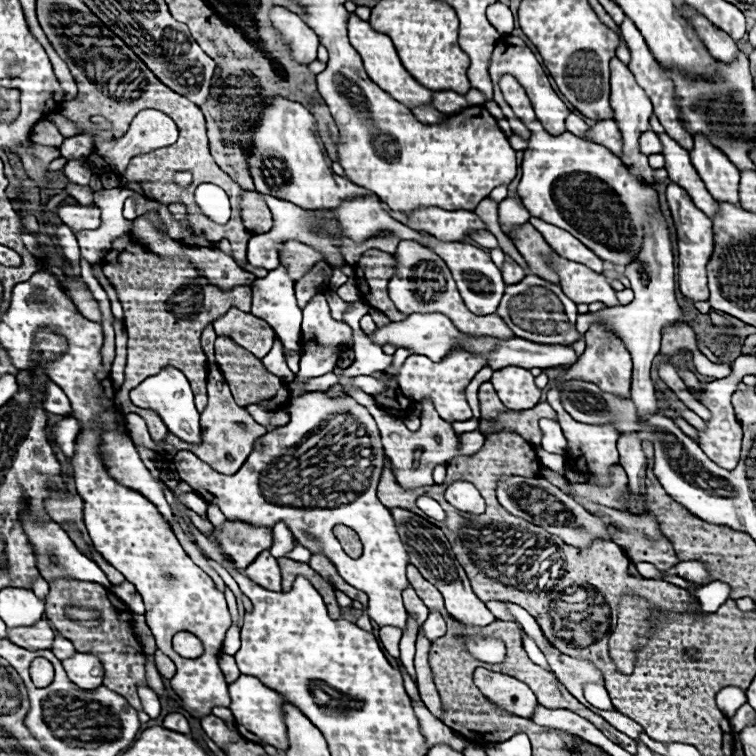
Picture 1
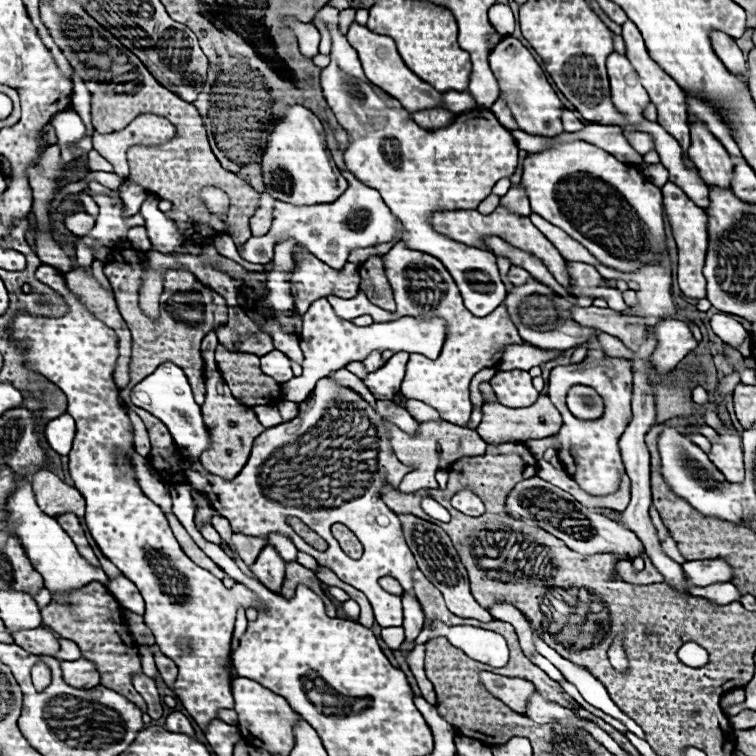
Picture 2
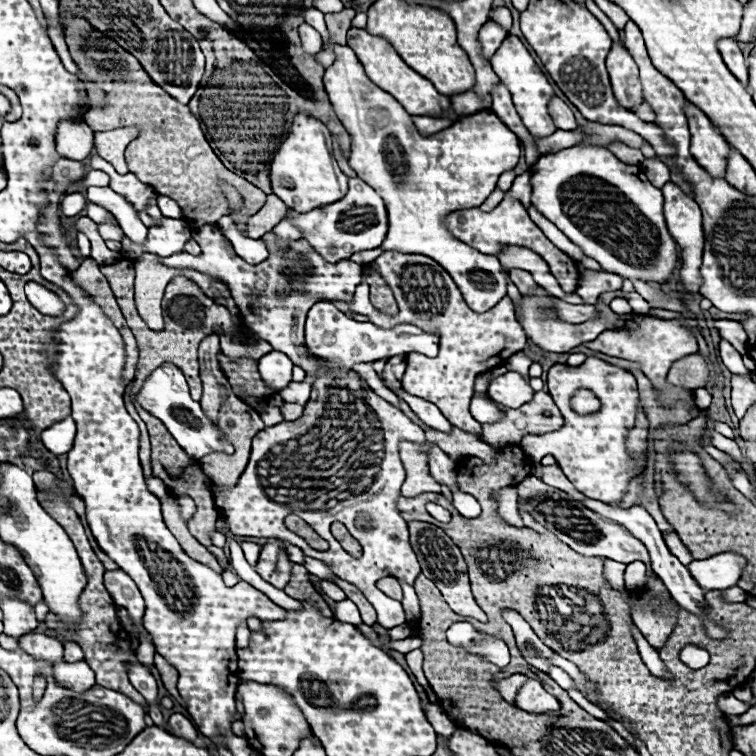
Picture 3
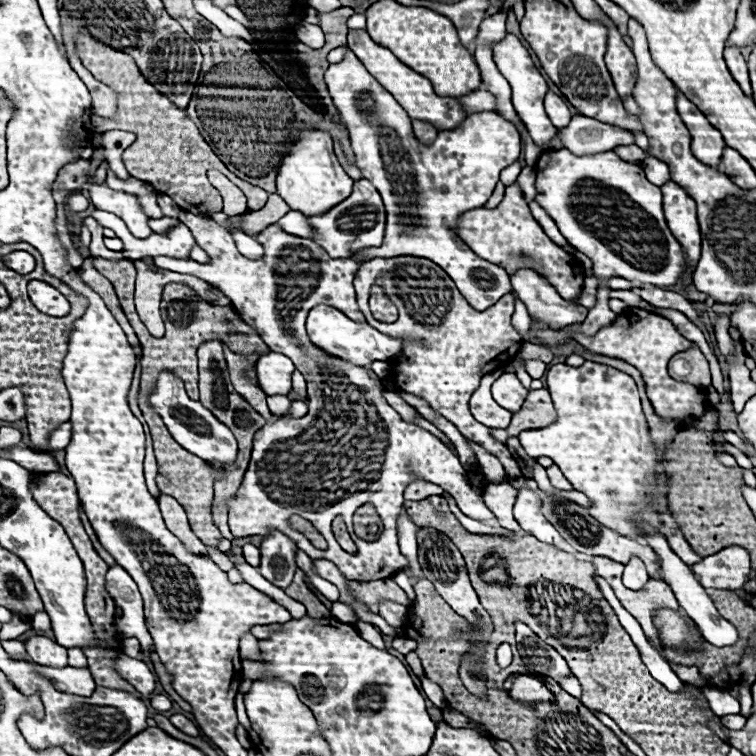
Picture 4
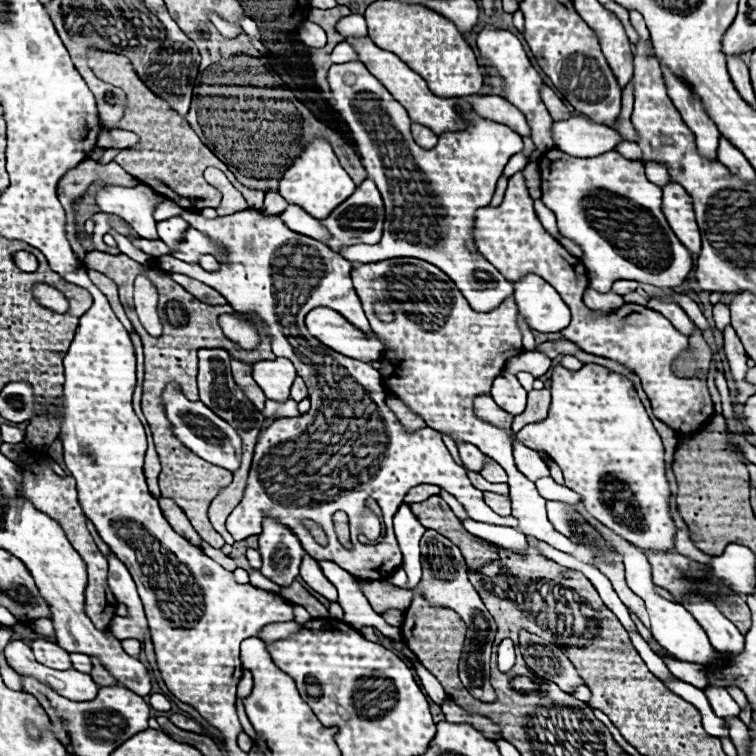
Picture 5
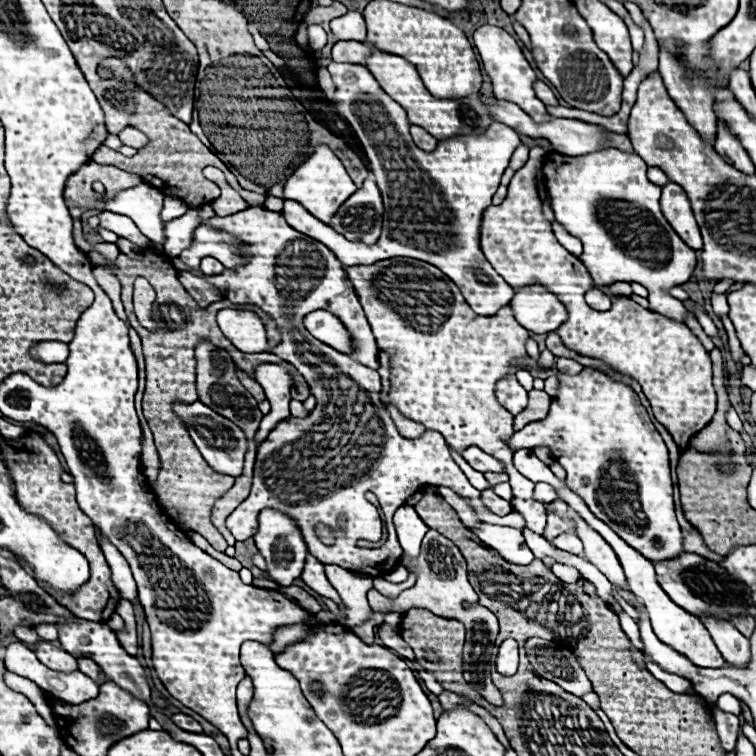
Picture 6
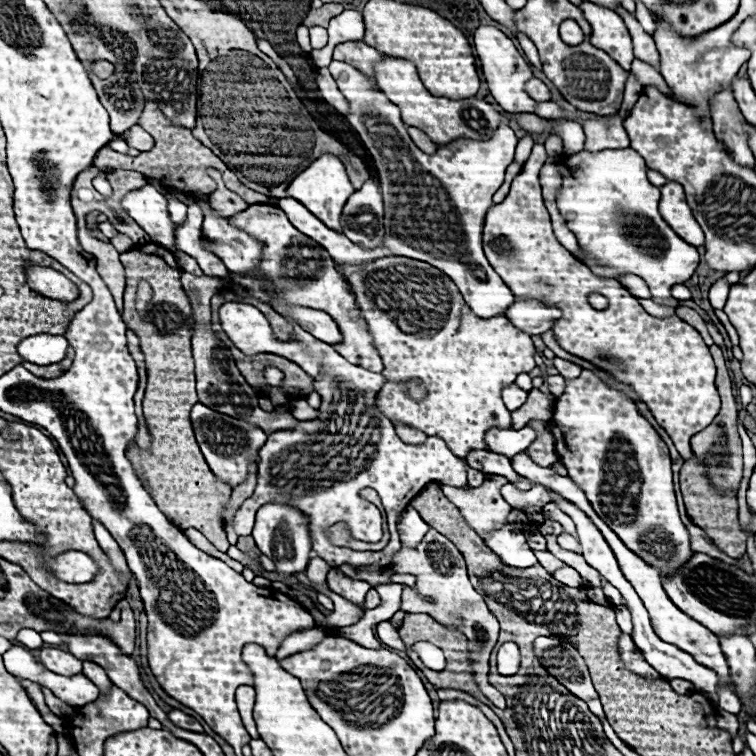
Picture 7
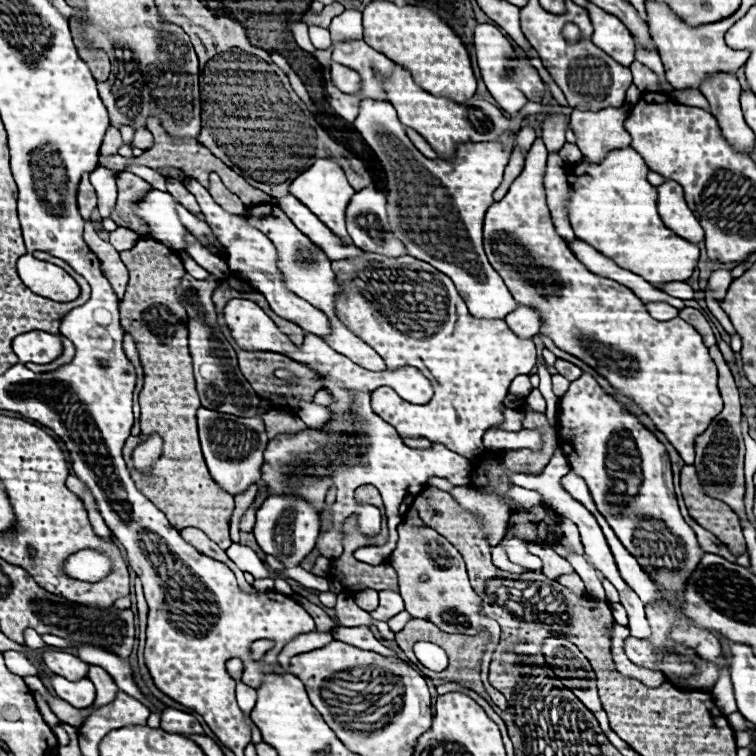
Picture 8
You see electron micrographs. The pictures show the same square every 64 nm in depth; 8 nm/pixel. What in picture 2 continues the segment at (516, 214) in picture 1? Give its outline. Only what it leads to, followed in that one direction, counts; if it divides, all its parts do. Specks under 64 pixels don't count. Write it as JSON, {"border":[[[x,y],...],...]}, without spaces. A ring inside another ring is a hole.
{"border":[[[522,186],[510,188],[508,194],[504,198],[500,198],[500,204],[506,210],[510,210],[512,214],[516,214],[516,212],[530,212],[530,204],[528,204],[528,198],[526,198]]]}

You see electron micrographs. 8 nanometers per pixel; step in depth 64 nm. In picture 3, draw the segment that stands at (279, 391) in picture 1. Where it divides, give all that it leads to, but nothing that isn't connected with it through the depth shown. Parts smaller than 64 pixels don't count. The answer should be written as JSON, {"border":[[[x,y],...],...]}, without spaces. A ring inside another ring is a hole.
{"border":[[[222,352],[219,354],[219,362],[225,375],[228,376],[234,392],[244,398],[244,396],[256,396],[256,398],[268,399],[274,392],[262,382],[262,376],[258,374],[258,364],[256,360],[230,360]]]}

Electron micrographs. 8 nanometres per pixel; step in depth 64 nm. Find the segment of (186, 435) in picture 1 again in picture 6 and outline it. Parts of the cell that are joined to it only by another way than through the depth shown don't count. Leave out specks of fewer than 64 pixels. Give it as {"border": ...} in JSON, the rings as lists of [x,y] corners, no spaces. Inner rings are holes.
{"border":[[[198,400],[192,402],[192,404],[176,402],[174,414],[186,426],[186,430],[188,430],[194,446],[198,448],[198,452],[204,456],[204,460],[216,472],[222,472],[222,474],[228,474],[228,476],[234,476],[234,478],[238,474],[242,474],[242,464],[244,464],[244,454],[246,454],[246,436],[234,422],[230,422],[228,418],[222,418],[220,414],[216,414],[214,410],[210,410],[206,404],[198,402]]]}

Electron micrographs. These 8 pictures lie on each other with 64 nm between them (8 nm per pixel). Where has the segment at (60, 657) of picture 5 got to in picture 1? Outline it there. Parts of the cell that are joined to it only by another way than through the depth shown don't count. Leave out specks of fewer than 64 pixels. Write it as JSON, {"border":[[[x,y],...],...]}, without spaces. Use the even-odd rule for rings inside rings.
{"border":[[[42,618],[32,626],[16,626],[8,628],[8,640],[14,642],[16,646],[22,646],[26,650],[50,650],[54,632],[50,624]]]}

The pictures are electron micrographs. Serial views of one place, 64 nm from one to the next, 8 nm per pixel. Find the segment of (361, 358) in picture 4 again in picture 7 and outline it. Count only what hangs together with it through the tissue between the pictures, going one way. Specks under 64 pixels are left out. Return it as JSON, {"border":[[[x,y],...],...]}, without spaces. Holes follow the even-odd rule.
{"border":[[[284,304],[276,306],[276,310],[280,314],[288,314],[290,318],[294,318],[306,332],[314,334],[314,338],[326,342],[326,344],[340,344],[342,342],[342,332],[338,328],[338,324],[332,320],[330,314],[322,312],[322,310],[314,310],[314,308],[286,308]]]}

